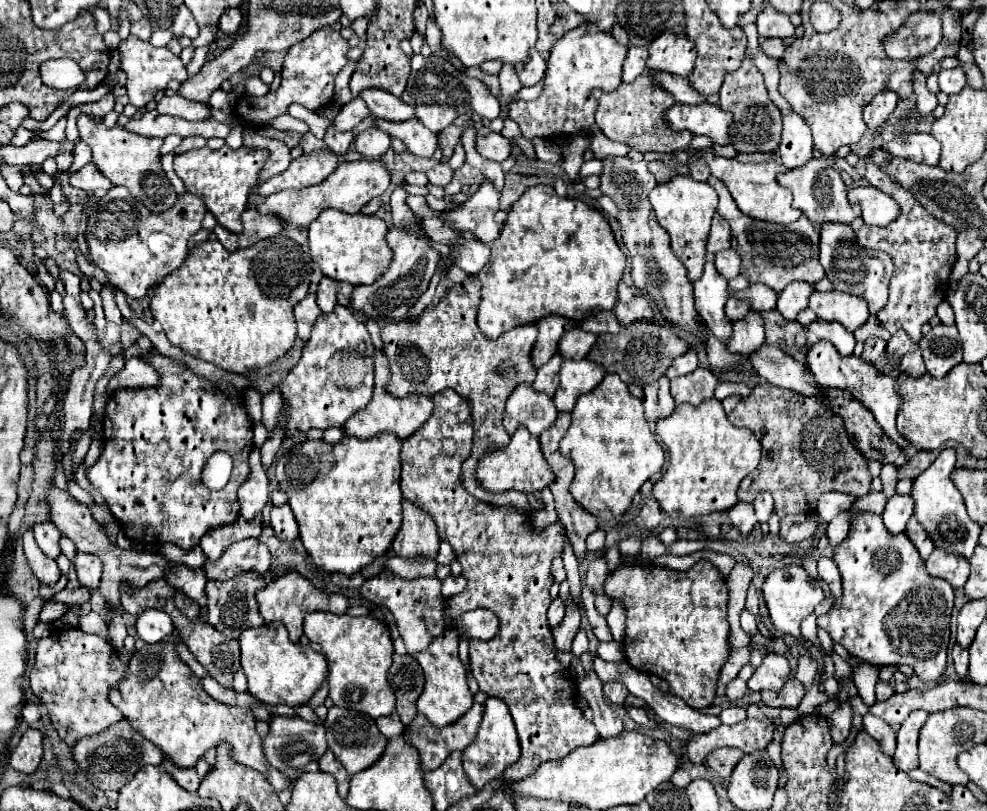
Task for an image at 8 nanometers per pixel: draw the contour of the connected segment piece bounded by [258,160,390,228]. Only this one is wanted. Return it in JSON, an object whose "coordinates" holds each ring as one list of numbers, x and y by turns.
{"coordinates":[[358,160,358,162,340,162,336,172,328,176,328,180,302,188,302,190,288,190,278,192,268,198,264,198,258,204,258,210,262,214,276,216,284,228,308,228,310,222,326,208,336,208,348,214,358,214,364,204,368,204,374,196,384,194,384,190,390,186,390,174,384,168,382,160]]}

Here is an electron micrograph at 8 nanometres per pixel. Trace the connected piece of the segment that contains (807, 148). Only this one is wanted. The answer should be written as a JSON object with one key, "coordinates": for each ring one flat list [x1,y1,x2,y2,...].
{"coordinates":[[796,112,784,116,784,130,782,130,782,144,778,148,782,164,786,170,794,170,804,166,812,156,812,134,808,124,804,124,802,116,796,116]]}

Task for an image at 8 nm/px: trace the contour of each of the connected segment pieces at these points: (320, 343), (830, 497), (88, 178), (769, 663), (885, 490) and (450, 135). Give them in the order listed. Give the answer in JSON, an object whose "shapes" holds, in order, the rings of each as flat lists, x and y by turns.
{"shapes":[[[336,304,330,314,322,314,312,328,298,366,278,386,288,402,284,432,296,434,308,432,310,428,340,428,354,412,366,408,374,388,372,352,374,346,366,326,354,318,350,308]],[[828,492,824,496,820,496,816,512,824,522,830,522,836,514,848,510,852,506,856,498,854,496,844,496,844,494,836,494,836,492]],[[92,162,86,164,86,166,82,166,78,172,74,172,70,176,70,184,74,188,80,188,80,190,88,192,88,194,108,192,112,188,112,182,106,176,102,176,102,172,96,170]],[[768,652,764,656,764,662,754,670,752,678,748,680,750,690,778,690,786,684,790,674,790,664,784,656]],[[884,464,882,472,880,472,880,478,882,478,882,494,886,498,896,494,896,482,898,482,898,478,896,478,896,466]],[[456,124,444,128,444,130,438,134,438,146,442,148,442,154,444,154,446,158,452,156,454,146,460,142,460,134,462,134,462,126,456,126]]]}

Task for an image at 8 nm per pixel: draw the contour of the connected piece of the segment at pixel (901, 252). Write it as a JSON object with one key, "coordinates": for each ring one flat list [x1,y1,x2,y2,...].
{"coordinates":[[866,156,866,180,870,182,870,186,874,186,874,188,882,190,884,194,892,196,900,206,900,216,894,222,890,222,888,226,874,227,864,224,856,232,856,242,862,248,882,250,894,262,894,274,892,274,892,280,890,280,890,300,888,300,886,308,880,310,878,320,884,324,884,328,890,334,894,334,896,330,906,330,910,340,914,340,918,344,920,338,922,338,922,326,936,314,936,306,942,300,946,300,946,296,948,296,948,282,950,282,948,278,950,278,950,272,952,272,954,262,956,262,956,248,954,248,956,232,954,232,954,228,948,228,944,222,938,222,934,216,930,216,920,206,920,202,912,196,912,192,908,192,906,188,900,188,900,184,896,184,892,178,888,178,884,172,880,172,880,168,876,168,876,164,872,164,872,160,868,160,868,156]]}

